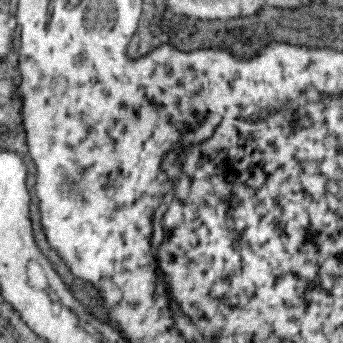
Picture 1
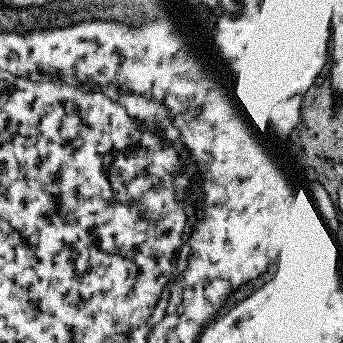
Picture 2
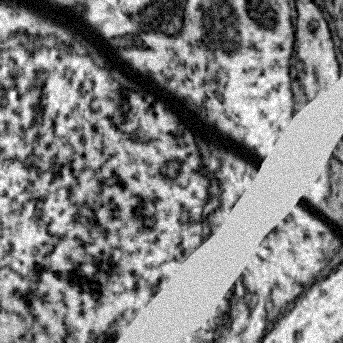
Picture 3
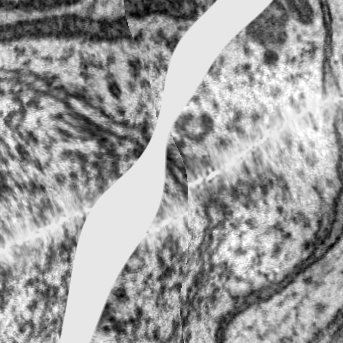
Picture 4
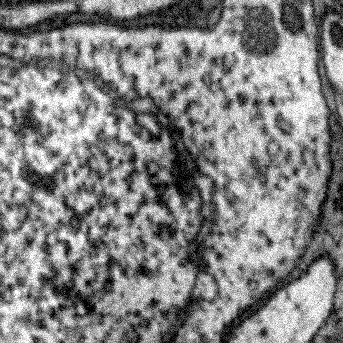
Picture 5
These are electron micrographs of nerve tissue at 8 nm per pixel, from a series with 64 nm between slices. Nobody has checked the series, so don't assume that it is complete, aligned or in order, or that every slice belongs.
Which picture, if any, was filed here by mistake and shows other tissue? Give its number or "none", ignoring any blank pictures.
none

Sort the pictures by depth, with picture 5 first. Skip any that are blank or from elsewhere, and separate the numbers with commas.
5, 3, 4, 2, 1

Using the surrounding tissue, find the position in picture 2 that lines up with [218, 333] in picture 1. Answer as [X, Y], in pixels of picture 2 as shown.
[110, 335]

